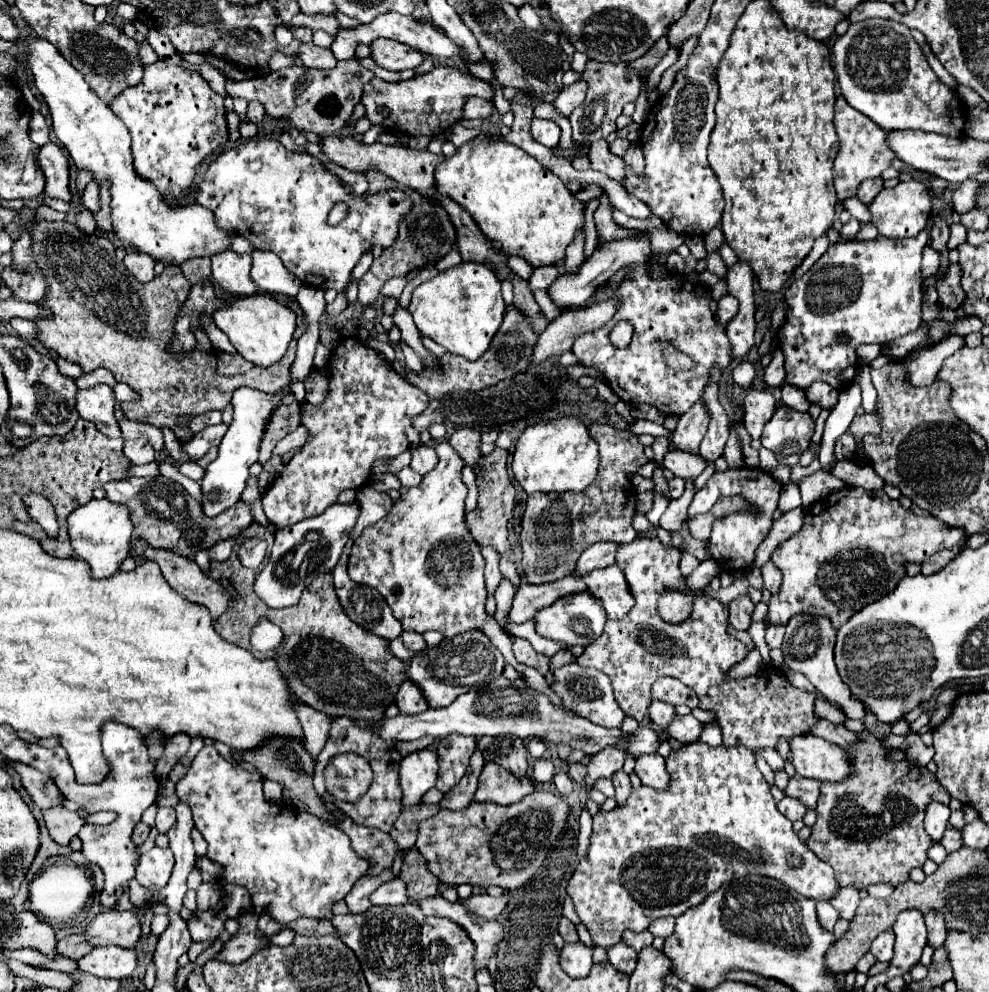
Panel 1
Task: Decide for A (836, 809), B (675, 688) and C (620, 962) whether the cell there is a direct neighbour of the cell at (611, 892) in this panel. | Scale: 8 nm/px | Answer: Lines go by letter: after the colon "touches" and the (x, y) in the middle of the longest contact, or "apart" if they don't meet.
A: touches (824, 862)
B: apart
C: touches (614, 943)

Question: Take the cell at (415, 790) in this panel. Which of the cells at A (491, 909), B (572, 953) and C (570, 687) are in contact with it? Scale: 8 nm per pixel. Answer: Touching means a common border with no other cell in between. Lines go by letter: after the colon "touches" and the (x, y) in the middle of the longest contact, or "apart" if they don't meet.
A: apart
B: apart
C: apart

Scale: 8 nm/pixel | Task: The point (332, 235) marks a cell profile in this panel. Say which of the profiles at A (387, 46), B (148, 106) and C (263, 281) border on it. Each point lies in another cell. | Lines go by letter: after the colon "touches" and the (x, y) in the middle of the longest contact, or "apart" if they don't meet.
A: apart
B: touches (220, 151)
C: touches (282, 262)

